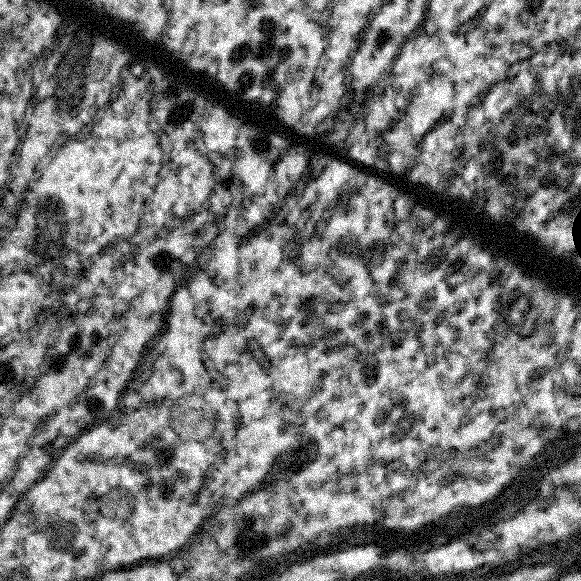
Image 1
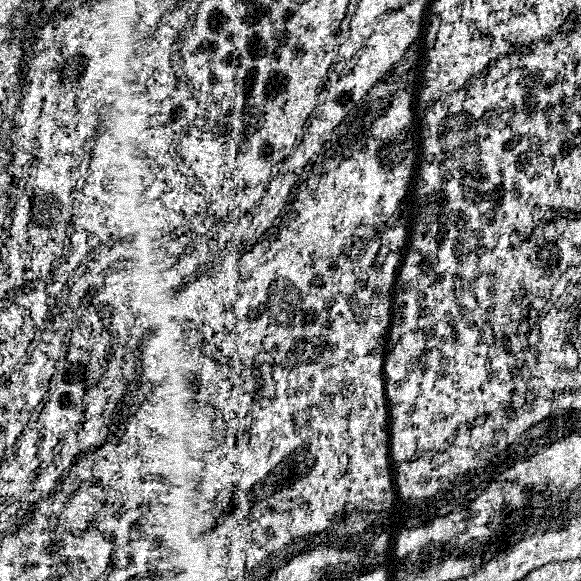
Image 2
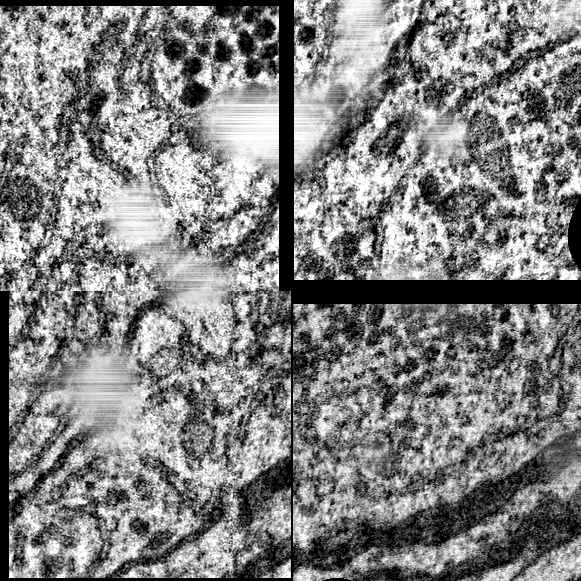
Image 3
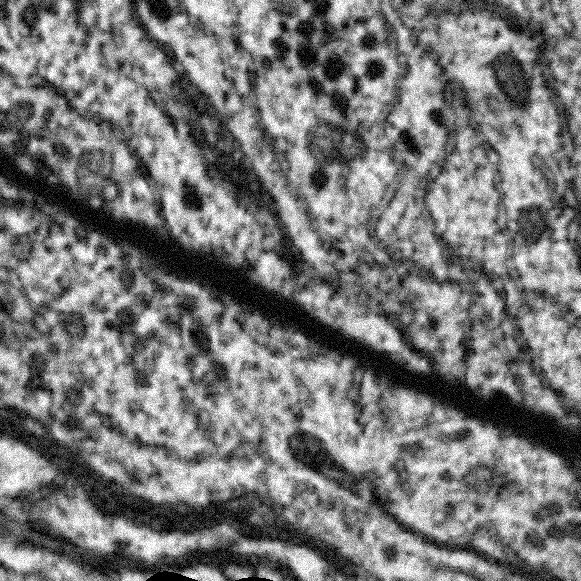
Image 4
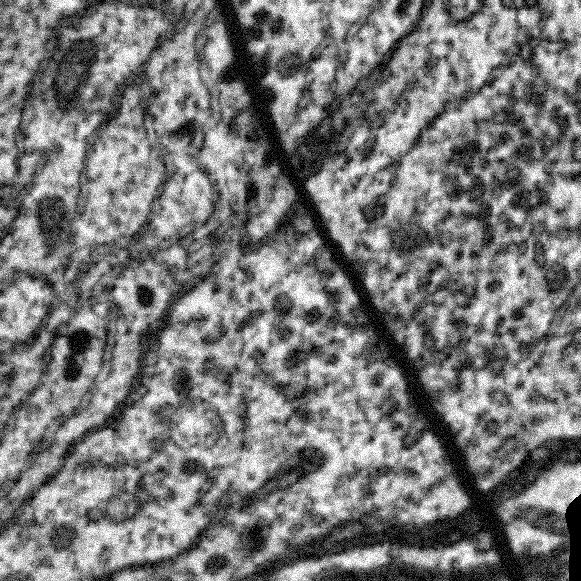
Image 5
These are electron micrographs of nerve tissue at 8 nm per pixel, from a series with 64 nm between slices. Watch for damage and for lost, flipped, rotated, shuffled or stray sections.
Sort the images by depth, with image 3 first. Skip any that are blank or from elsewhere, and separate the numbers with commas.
3, 2, 4, 5, 1

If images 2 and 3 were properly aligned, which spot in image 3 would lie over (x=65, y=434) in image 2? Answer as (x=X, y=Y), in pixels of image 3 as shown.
(x=62, y=420)

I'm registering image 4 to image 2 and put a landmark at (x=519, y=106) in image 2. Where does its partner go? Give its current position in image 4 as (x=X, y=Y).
(x=31, y=143)

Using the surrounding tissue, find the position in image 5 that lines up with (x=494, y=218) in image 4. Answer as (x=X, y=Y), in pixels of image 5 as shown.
(x=88, y=197)

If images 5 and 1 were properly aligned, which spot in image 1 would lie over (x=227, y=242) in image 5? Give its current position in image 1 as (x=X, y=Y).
(x=225, y=228)

